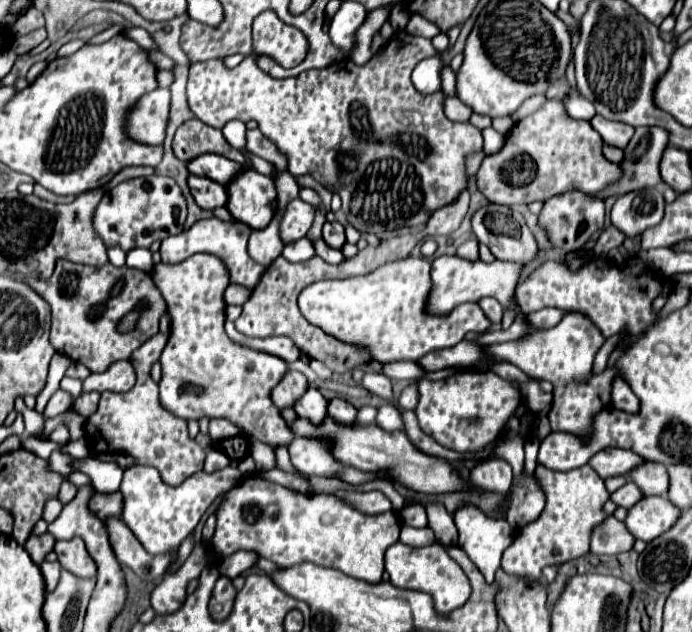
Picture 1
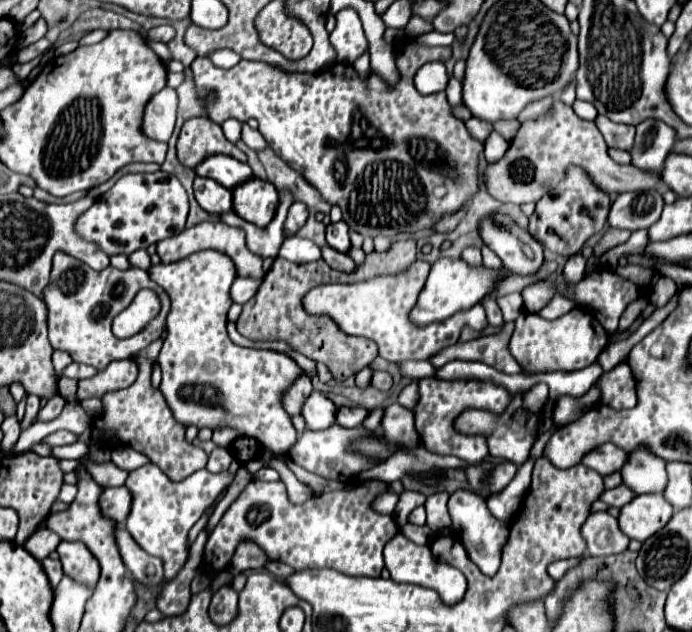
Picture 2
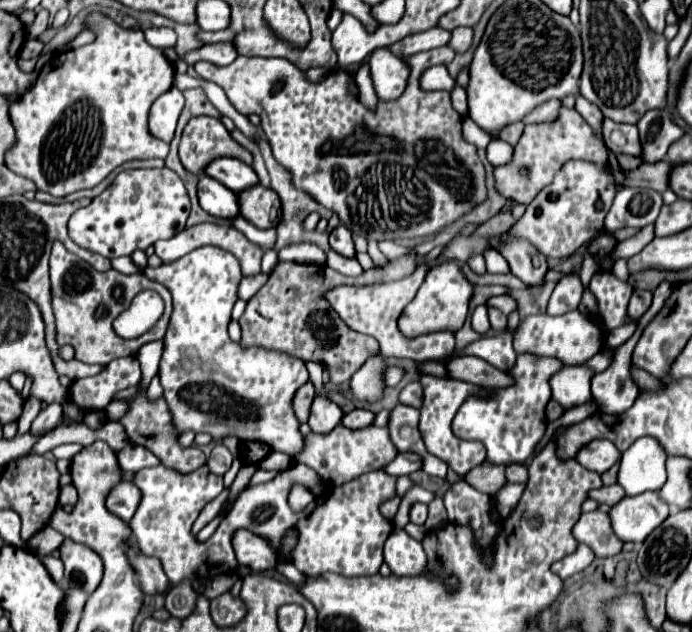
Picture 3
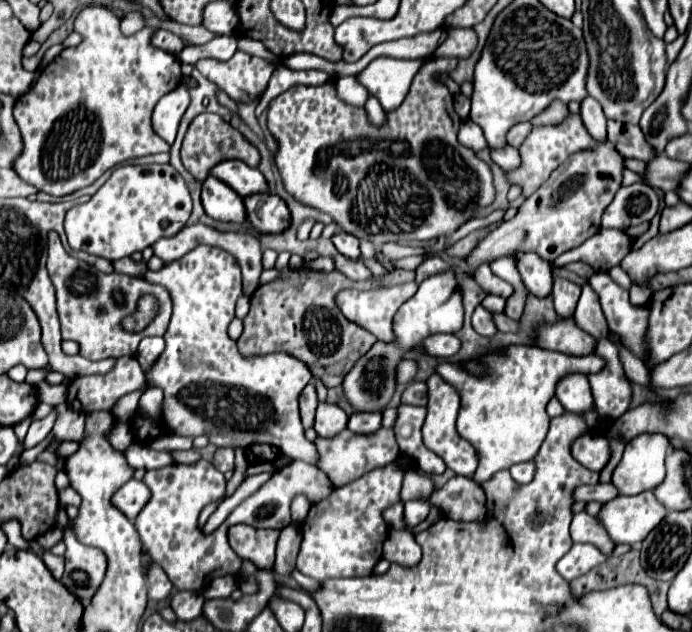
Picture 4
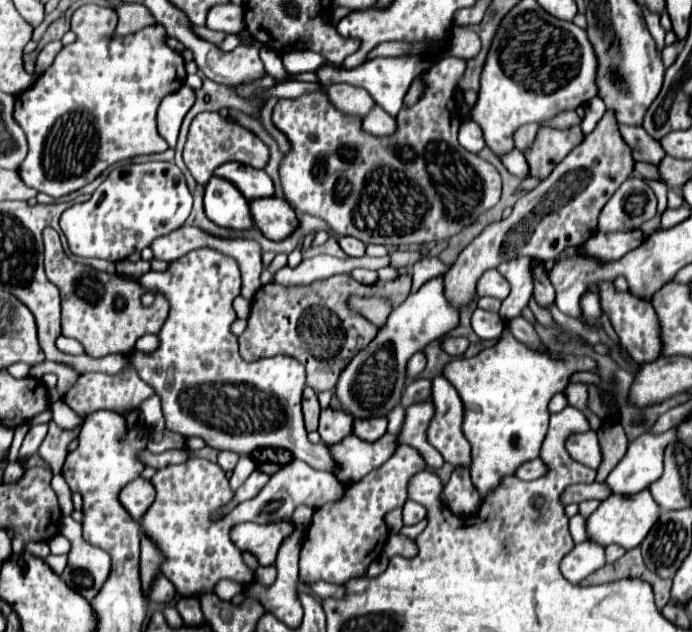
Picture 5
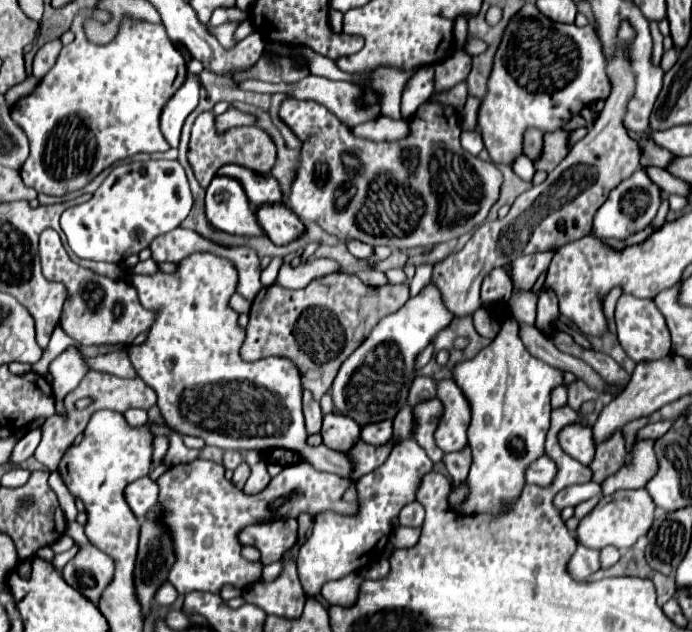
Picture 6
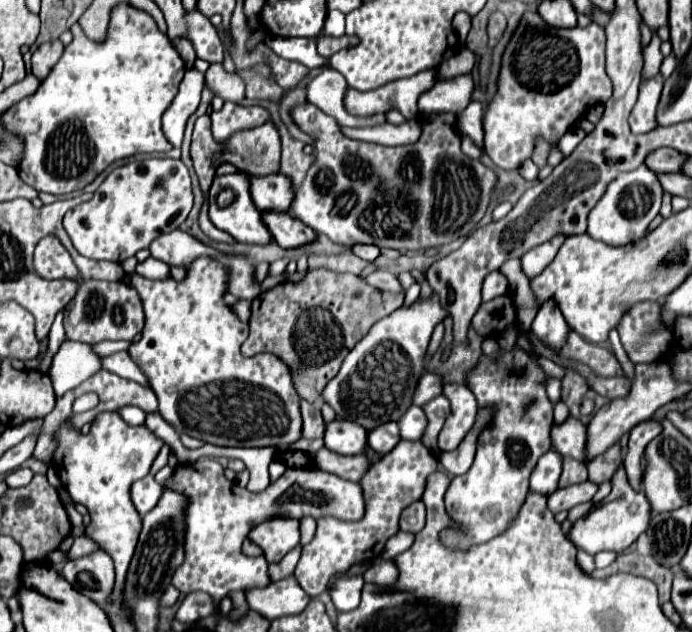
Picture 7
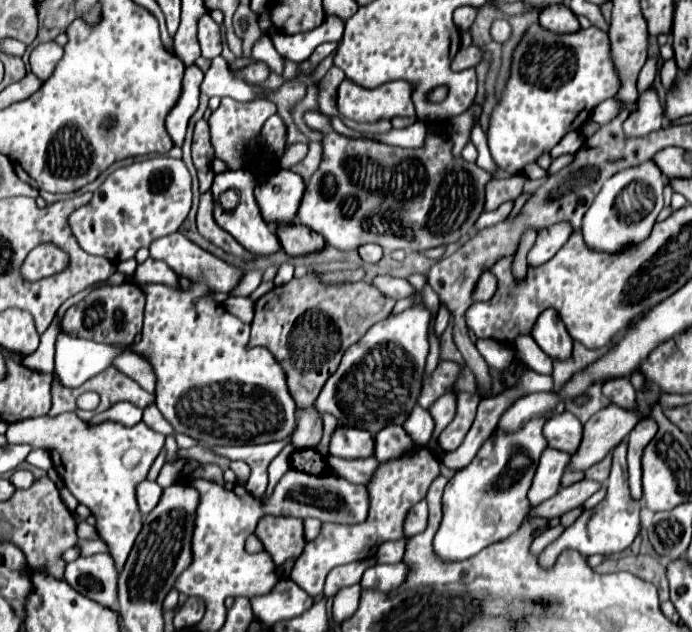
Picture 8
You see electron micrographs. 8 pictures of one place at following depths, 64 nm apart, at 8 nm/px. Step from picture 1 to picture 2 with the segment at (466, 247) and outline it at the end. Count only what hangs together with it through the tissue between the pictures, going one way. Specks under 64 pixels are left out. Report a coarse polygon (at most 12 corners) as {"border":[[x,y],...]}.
{"border":[[466,248],[462,260],[468,266],[482,266],[478,248]]}

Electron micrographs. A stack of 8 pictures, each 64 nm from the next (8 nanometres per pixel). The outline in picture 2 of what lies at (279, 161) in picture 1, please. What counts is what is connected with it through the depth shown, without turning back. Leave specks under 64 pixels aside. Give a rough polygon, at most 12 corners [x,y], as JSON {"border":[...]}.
{"border":[[242,124],[241,139],[256,152],[268,145],[258,129]]}

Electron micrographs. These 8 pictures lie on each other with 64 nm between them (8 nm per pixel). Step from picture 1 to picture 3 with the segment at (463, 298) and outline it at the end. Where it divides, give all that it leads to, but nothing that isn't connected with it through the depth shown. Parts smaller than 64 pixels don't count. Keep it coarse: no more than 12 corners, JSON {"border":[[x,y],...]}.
{"border":[[456,264],[430,268],[398,320],[408,338],[460,330],[472,286]]}

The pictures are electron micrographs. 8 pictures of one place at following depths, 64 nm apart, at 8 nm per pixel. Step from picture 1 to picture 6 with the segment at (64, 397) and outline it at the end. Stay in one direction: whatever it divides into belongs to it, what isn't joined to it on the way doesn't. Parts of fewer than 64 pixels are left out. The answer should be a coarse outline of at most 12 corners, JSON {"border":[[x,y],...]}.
{"border":[[32,428],[18,440],[8,462],[14,466],[34,454],[40,428]]}

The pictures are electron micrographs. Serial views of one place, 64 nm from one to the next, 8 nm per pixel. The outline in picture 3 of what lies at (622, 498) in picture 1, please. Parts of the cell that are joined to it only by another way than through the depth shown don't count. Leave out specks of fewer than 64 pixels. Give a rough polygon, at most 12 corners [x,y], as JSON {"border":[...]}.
{"border":[[618,484],[602,486],[588,492],[600,504],[608,506],[626,494]]}

